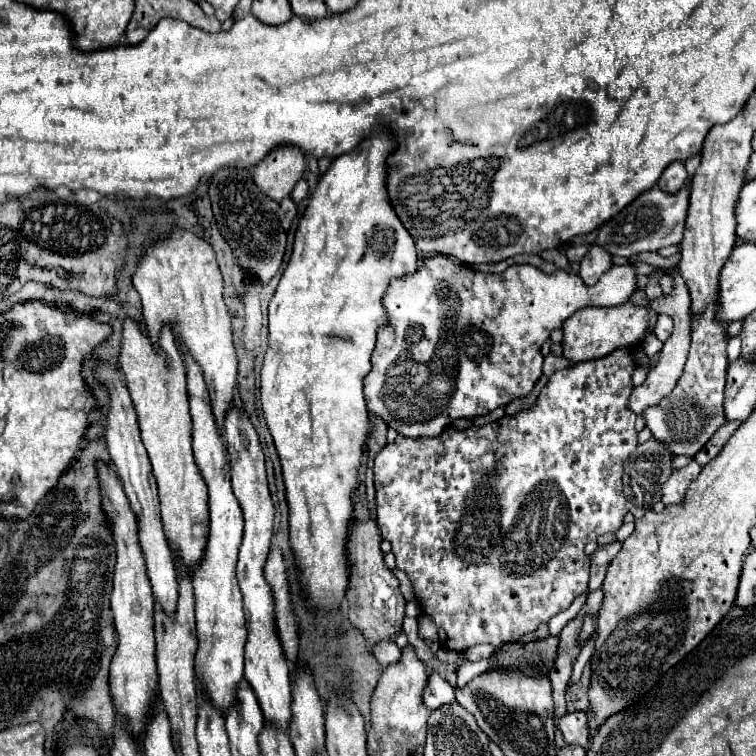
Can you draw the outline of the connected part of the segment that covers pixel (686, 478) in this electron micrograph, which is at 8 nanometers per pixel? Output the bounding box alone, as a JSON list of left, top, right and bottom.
[662,459,702,505]

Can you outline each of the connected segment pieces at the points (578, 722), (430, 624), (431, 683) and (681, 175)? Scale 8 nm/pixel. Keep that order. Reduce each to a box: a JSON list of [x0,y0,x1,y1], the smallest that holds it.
[[558,711,588,749],[418,614,439,642],[424,673,454,709],[658,161,688,195]]

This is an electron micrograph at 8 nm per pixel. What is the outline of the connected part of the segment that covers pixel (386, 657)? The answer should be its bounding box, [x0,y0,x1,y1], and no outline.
[370,641,400,667]

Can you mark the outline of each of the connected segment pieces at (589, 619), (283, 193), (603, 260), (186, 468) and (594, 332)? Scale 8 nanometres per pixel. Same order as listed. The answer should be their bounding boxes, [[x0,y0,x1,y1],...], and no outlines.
[[578,615,596,647],[252,145,306,201],[580,247,612,287],[118,317,208,569],[564,303,658,363]]

